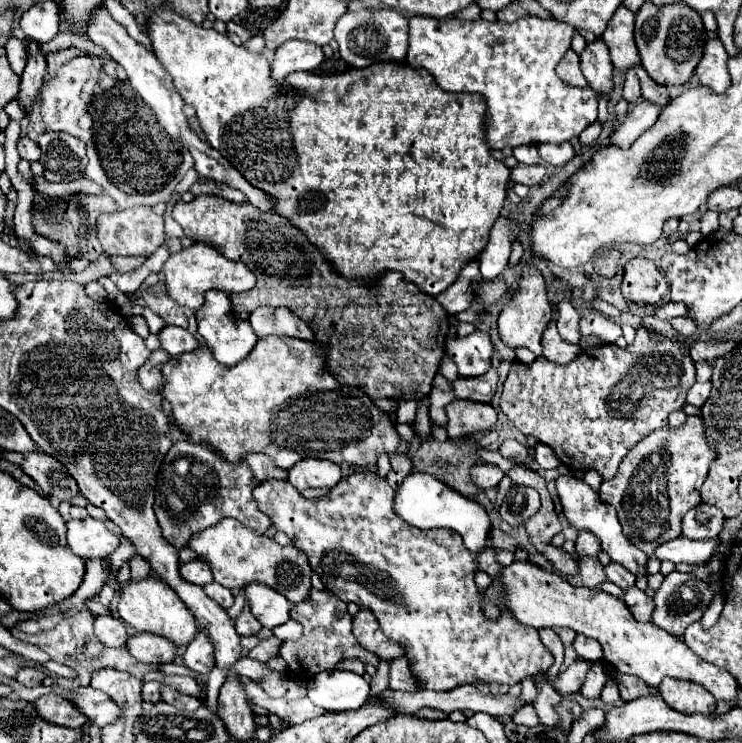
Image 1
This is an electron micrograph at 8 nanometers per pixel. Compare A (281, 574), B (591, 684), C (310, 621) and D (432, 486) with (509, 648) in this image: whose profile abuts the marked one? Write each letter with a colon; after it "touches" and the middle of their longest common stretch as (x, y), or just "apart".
A: touches (305, 555)
B: apart
C: touches (336, 595)
D: touches (431, 528)

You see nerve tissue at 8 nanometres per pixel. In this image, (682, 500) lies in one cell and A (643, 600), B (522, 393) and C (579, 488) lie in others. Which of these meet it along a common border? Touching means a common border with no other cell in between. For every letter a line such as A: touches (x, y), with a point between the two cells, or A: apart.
A: apart
B: touches (632, 448)
C: touches (621, 525)

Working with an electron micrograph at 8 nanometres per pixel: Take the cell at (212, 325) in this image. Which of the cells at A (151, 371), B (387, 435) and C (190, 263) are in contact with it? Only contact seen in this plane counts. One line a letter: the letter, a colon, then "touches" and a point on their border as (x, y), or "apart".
A: apart
B: touches (222, 362)
C: touches (207, 291)

